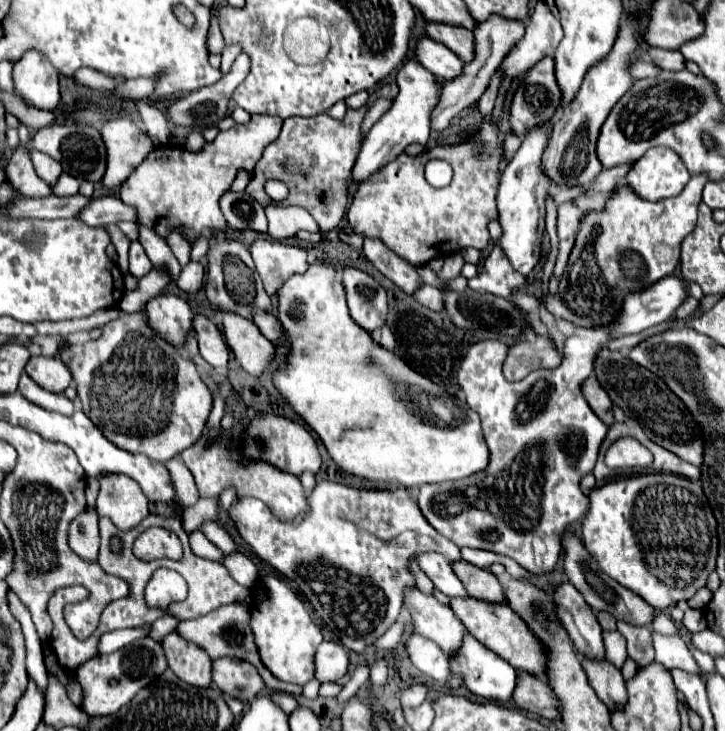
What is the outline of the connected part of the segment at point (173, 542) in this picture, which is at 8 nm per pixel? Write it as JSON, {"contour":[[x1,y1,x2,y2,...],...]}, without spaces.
{"contour":[[152,527,138,535,133,545,133,553,142,561,162,558,180,560,183,557,183,547,176,533,162,527]]}

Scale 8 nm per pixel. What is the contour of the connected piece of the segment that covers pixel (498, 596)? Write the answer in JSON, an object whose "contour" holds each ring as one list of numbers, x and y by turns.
{"contour":[[456,561,456,563,452,563,452,567,454,567,456,575,460,577,460,581,464,583,470,597,480,599,480,601,488,601,488,603,506,601,504,587,492,571,472,567,470,563,464,563,464,561]]}

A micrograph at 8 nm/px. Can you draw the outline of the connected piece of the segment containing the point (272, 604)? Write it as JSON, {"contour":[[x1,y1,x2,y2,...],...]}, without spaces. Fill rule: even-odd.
{"contour":[[260,573,260,581,266,581,266,591,270,599,254,603,250,623,262,663,278,679,296,685,306,685,310,679,314,679,312,657,316,647,322,643,321,630,310,619,308,611,300,601,301,597,297,592,292,591,286,581,278,577,270,577,266,573]]}

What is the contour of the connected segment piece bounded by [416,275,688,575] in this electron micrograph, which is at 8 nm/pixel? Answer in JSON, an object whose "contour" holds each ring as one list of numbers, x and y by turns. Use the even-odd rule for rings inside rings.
{"contour":[[668,275,660,279,652,287,632,293,624,299,618,321,612,327,604,329,582,329,578,327,572,337,566,339,564,345,564,361,556,369,536,369,526,375,526,379,510,383,502,375,502,363,508,353,508,345,488,339,478,341,466,353,462,367,458,371,458,383,466,395,470,409,480,415,484,437,490,449,490,465,472,477,462,481,446,481,434,485,420,485,416,493,416,503,426,517,426,521,446,539,450,539,458,547,474,547,494,551,506,557,512,557,520,567,530,573,542,575,554,569,560,555,560,535,564,529,584,519,588,511,588,497,580,491,580,479,594,469,598,447,608,433,608,427,596,417,596,413,588,407,582,395,582,383,590,377,596,353,606,347,610,339,640,333,648,327,654,327,662,321,674,317,676,309,686,301,688,289,684,279],[474,501,486,501,486,509,478,509]]}

